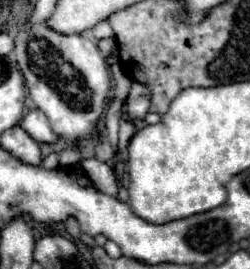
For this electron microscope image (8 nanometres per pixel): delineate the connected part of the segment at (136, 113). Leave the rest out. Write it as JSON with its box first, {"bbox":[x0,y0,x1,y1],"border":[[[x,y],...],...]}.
{"bbox":[127,82,149,122],"border":[[[133,82],[127,98],[127,116],[129,120],[137,122],[137,120],[143,120],[147,112],[149,112],[149,90],[143,84]]]}

